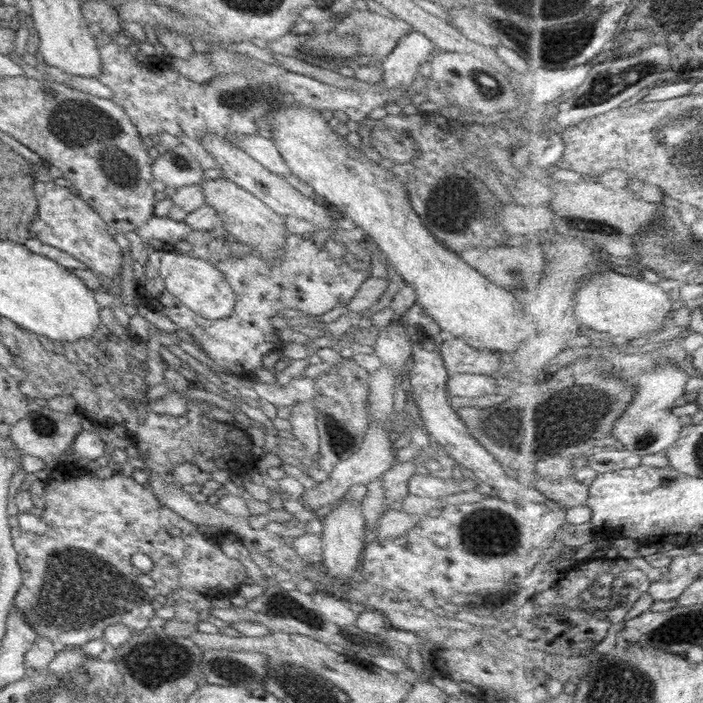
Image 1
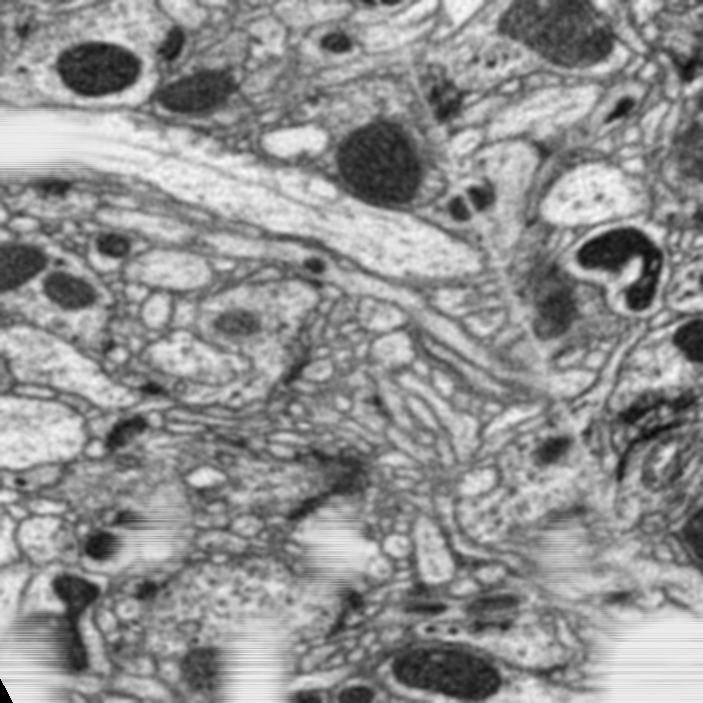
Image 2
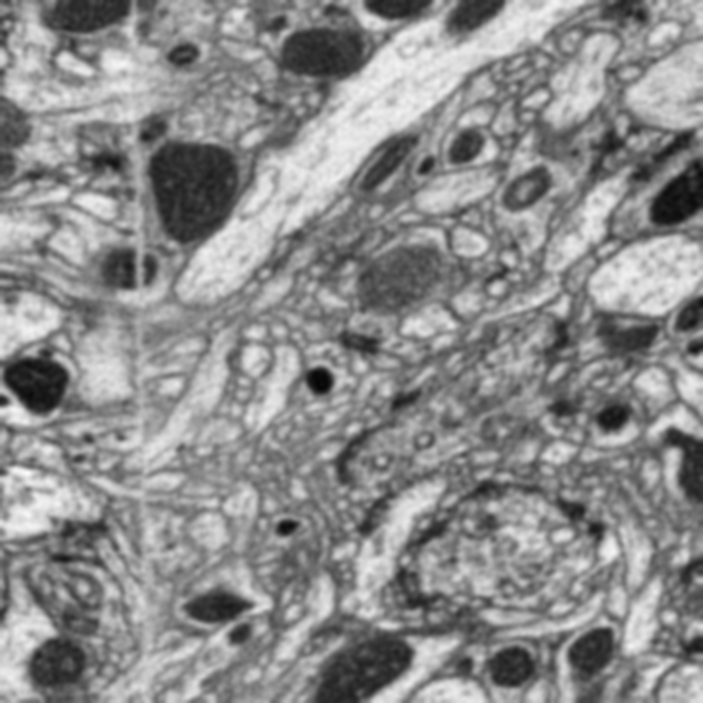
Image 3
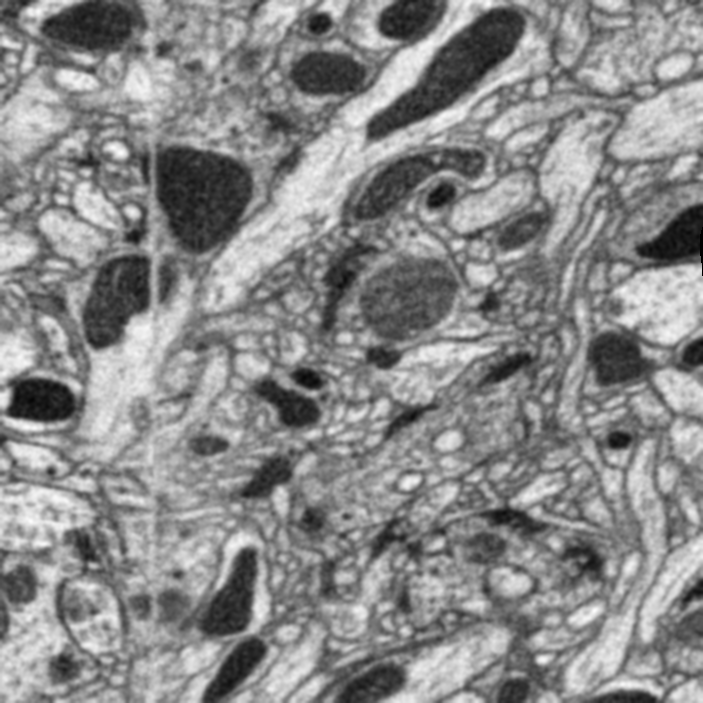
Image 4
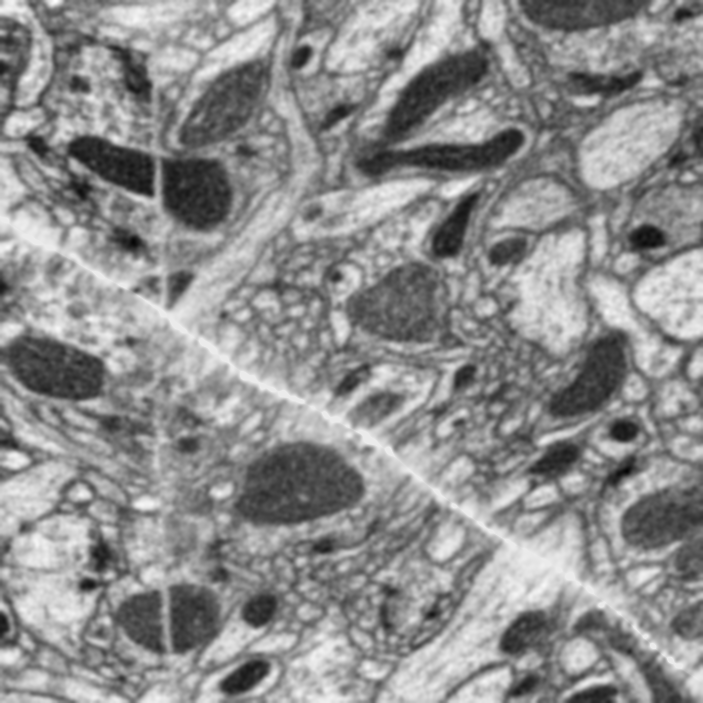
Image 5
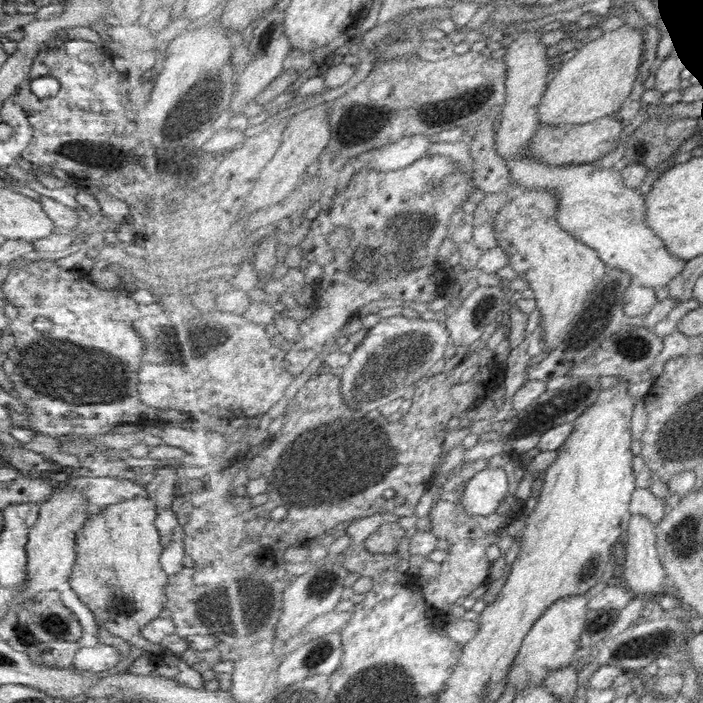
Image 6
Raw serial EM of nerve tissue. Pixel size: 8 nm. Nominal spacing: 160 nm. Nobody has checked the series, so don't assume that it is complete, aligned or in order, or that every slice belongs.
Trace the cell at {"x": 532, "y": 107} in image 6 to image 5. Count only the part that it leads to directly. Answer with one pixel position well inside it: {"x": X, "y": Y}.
{"x": 610, "y": 296}

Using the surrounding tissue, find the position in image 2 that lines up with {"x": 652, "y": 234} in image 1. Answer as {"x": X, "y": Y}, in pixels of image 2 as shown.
{"x": 562, "y": 117}

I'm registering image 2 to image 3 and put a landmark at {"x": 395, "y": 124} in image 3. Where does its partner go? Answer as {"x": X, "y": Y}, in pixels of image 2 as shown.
{"x": 175, "y": 181}

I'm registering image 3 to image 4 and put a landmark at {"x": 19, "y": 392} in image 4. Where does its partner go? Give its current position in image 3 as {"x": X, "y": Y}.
{"x": 7, "y": 377}

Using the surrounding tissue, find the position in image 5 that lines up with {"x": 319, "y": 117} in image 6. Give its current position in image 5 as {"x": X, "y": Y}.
{"x": 331, "y": 152}

